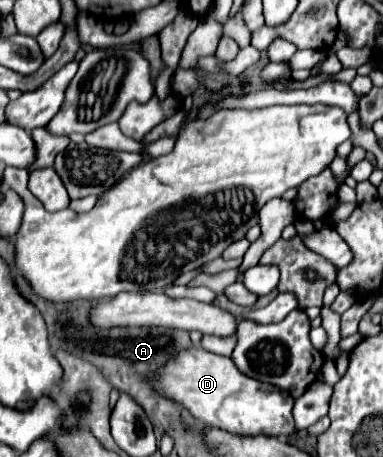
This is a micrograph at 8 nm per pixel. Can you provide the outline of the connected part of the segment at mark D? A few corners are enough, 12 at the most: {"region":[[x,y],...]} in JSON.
{"region":[[182,350],[156,388],[236,436],[294,434],[294,400]]}

